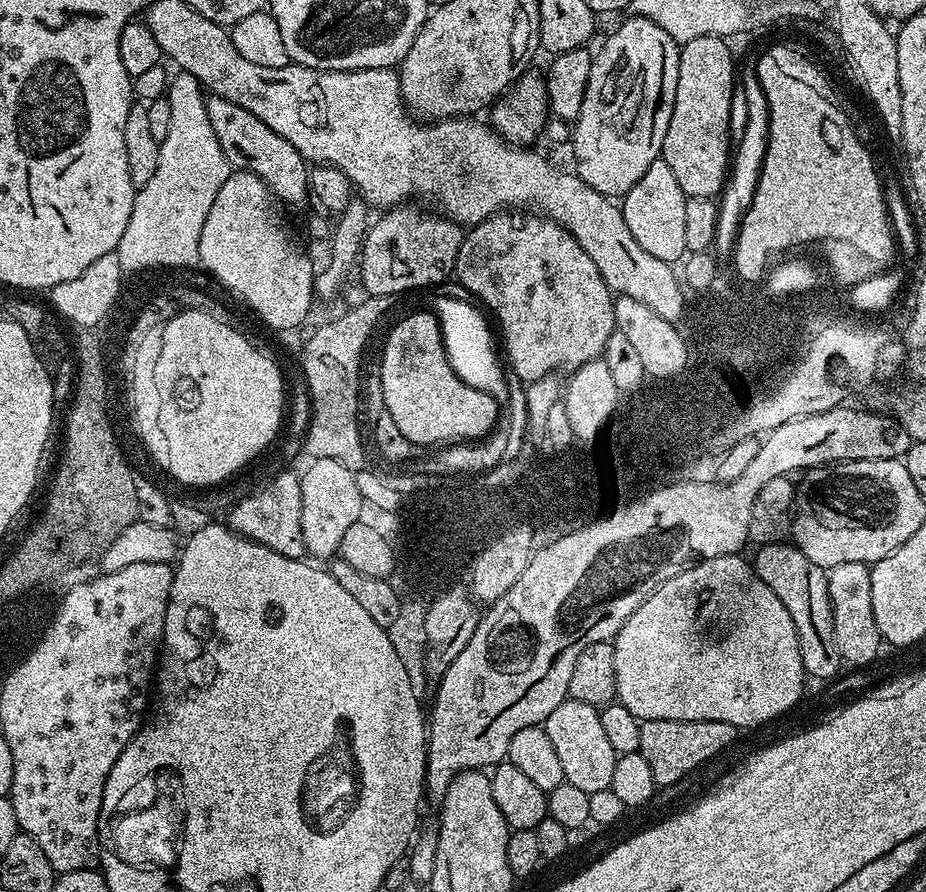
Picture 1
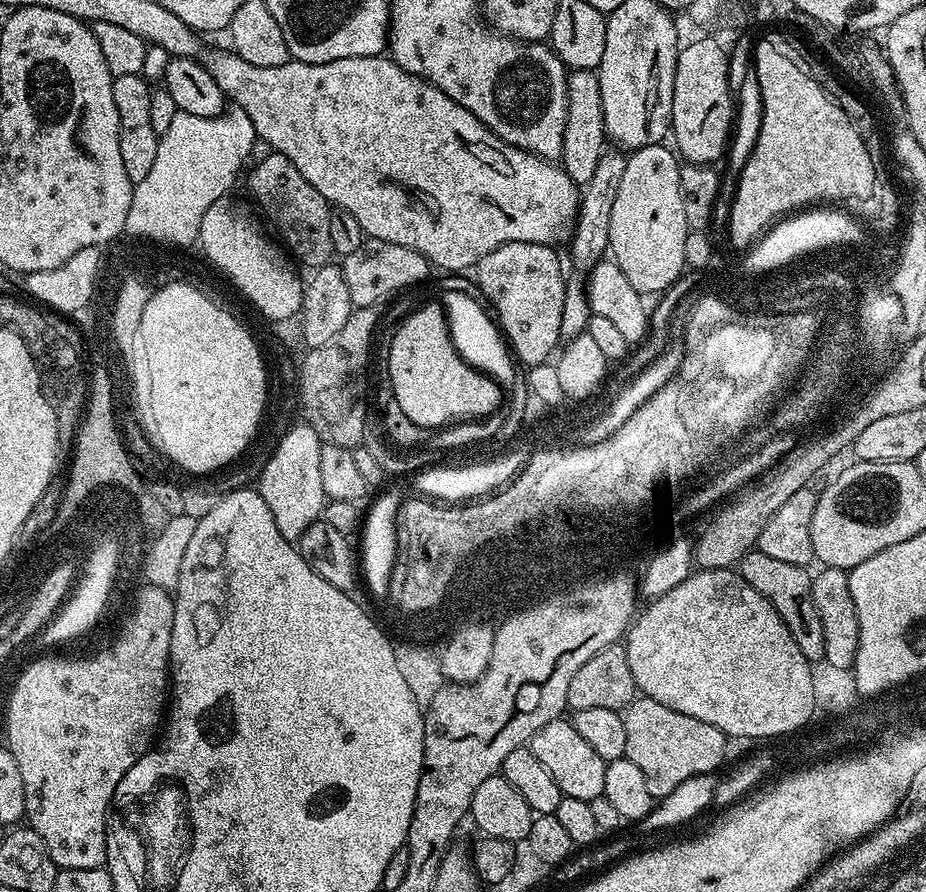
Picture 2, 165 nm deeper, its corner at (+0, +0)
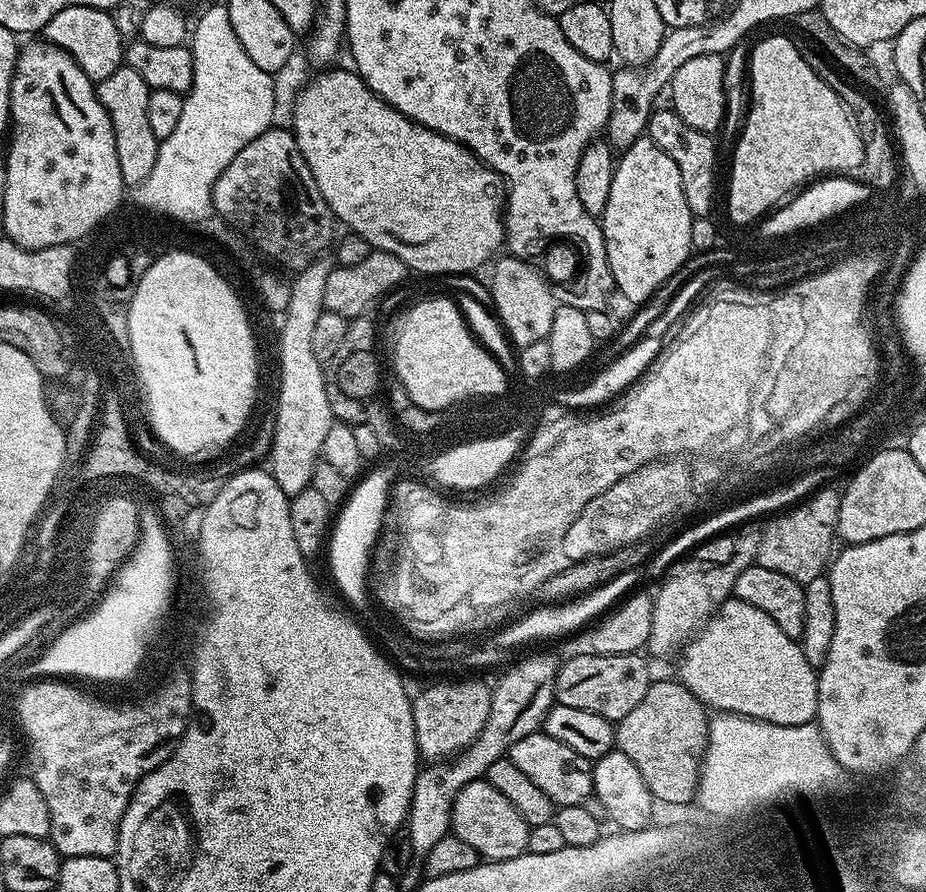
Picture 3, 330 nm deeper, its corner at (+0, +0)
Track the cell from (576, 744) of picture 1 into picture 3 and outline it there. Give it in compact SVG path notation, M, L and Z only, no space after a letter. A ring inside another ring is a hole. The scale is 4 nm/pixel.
M542 730L526 734L526 738L518 738L518 742L508 748L506 755L514 766L518 766L518 770L522 770L522 774L526 774L526 778L530 778L530 782L534 782L534 786L539 786L546 793L553 806L583 804L587 796L593 795L593 761L582 758L582 754L558 742L558 738L550 738L550 734Z

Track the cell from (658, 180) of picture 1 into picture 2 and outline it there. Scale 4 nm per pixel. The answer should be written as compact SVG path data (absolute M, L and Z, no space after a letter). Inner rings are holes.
M667 143L651 144L635 149L628 156L626 170L614 201L614 211L610 214L610 256L616 265L630 278L630 286L642 294L656 292L662 294L681 279L680 271L685 271L684 251L689 226L682 206L682 186L680 185L681 161L677 153Z

